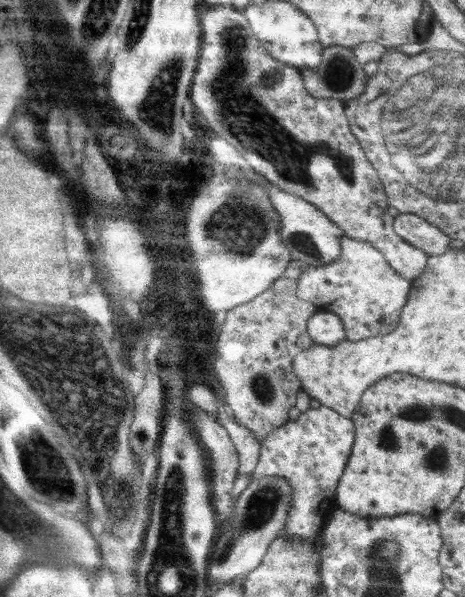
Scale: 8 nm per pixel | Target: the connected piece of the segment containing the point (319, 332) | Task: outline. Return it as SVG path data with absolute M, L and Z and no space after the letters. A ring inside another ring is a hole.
M317 311L309 318L307 332L314 343L331 347L346 338L341 318L324 311Z

